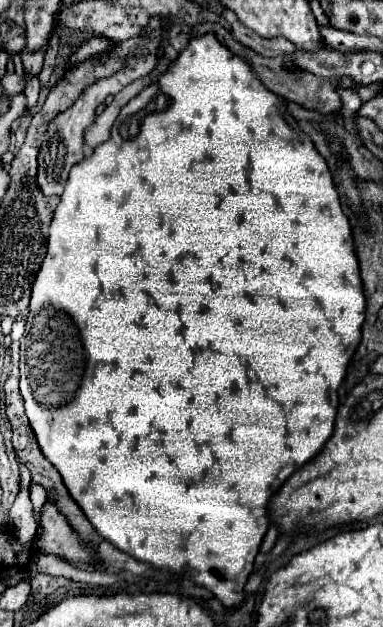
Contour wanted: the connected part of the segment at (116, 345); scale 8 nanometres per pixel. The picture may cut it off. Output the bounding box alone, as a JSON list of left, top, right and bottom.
[21,33,367,607]

